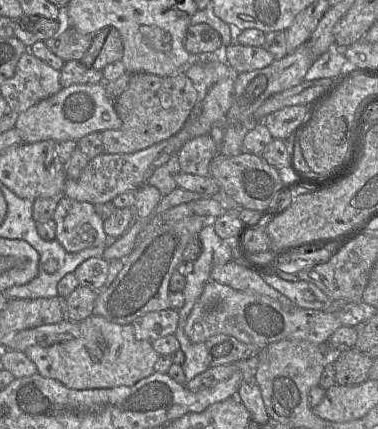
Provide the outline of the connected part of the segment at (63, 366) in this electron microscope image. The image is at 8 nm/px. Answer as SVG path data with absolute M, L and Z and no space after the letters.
M92 314L79 322L79 325L80 336L76 339L48 347L34 345L26 349L25 353L36 364L40 375L57 380L70 389L84 390L132 386L155 372L154 365L159 354L154 350L151 343L135 337L131 323L121 325L108 321L99 315Z

